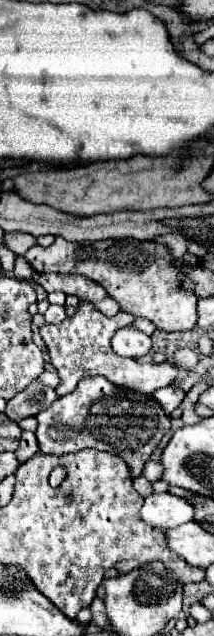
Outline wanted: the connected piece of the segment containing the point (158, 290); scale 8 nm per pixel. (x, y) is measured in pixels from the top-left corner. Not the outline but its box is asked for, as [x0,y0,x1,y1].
[24,238,198,332]

